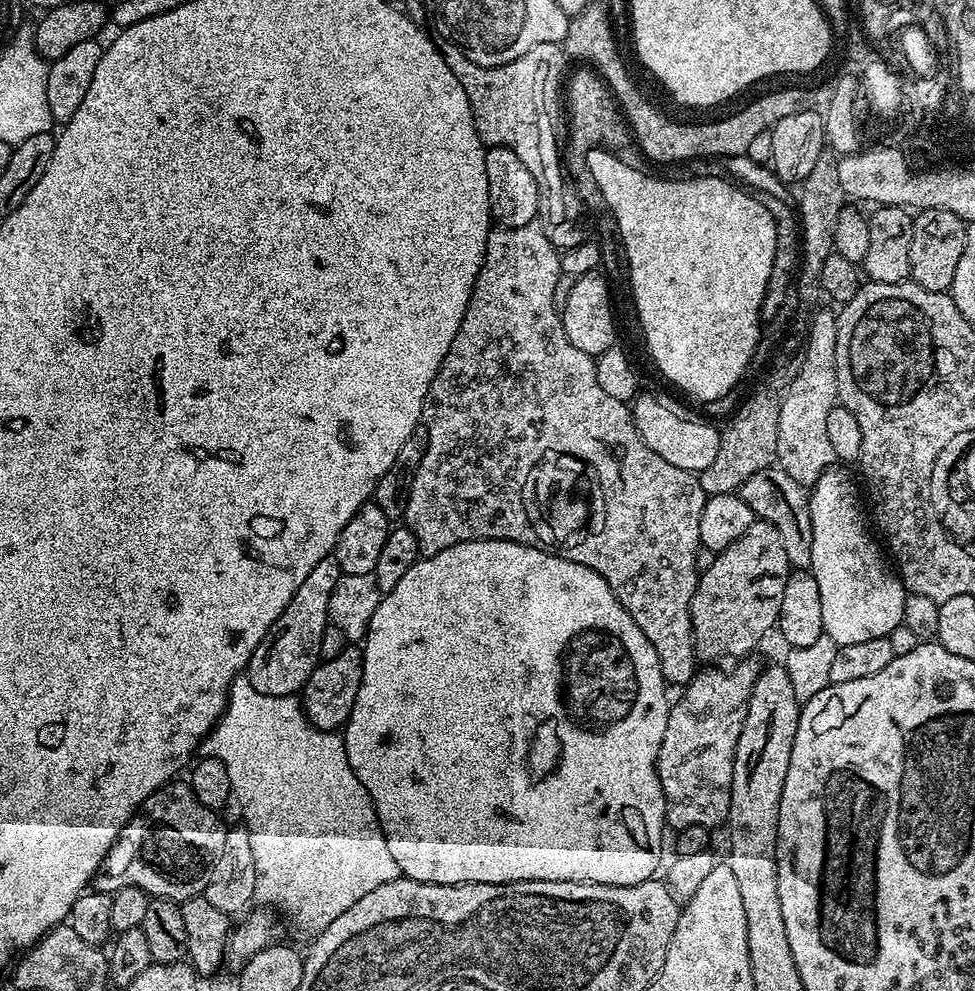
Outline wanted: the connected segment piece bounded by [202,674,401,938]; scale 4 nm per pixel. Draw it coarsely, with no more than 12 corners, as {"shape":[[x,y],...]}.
{"shape":[[235,676],[255,903],[319,936],[401,876],[339,731]]}

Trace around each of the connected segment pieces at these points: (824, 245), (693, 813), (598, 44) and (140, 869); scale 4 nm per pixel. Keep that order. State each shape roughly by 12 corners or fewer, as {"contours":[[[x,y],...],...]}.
{"contours":[[[826,150],[800,184],[801,272],[834,252],[846,197]],[[762,664],[704,666],[656,759],[669,829],[723,825]],[[607,3],[569,19],[565,57],[612,90],[649,161],[743,157],[763,131],[808,112],[780,92],[712,127],[665,123],[633,91]],[[191,783],[126,822],[94,881],[177,902],[204,893],[228,828]]]}

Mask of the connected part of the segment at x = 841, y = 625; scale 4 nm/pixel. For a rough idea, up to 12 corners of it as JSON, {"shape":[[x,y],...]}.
{"shape":[[846,473],[810,488],[810,571],[842,645],[904,623],[904,581]]}

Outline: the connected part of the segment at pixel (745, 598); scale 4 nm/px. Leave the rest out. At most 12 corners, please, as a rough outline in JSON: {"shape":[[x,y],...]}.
{"shape":[[770,522],[699,573],[701,661],[744,658],[777,627],[790,575]]}

